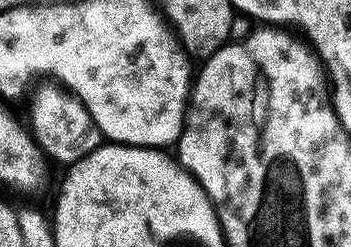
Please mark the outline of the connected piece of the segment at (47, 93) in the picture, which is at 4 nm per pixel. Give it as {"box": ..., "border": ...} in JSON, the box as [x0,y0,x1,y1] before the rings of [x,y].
{"box":[30,84,104,164],"border":[[[53,84],[43,86],[31,104],[30,133],[37,139],[40,150],[48,159],[56,158],[62,164],[81,160],[100,146],[104,141],[103,133],[91,121],[91,114],[85,104],[81,104],[81,100],[74,94]]]}

